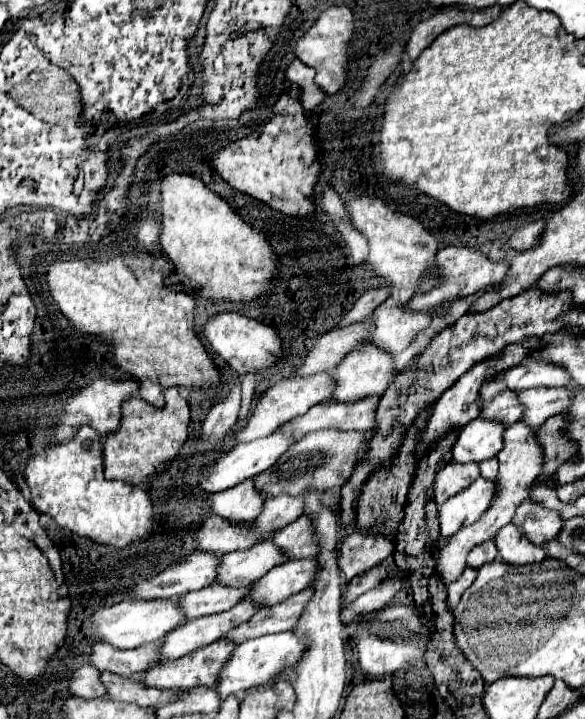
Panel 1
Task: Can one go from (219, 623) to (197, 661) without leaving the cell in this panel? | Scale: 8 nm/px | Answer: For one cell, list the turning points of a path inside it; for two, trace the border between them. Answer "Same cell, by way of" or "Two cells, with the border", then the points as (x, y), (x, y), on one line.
Two cells, with the border (161, 661), (179, 660), (184, 656), (190, 655), (192, 652), (198, 651), (200, 648), (205, 648), (218, 640), (225, 639)

